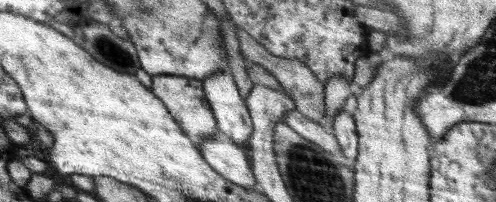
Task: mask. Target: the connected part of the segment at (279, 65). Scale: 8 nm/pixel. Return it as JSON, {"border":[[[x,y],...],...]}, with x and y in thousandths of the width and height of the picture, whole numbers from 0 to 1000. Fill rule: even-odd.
{"border":[[[476,134],[476,158],[484,213],[484,262],[488,262],[492,292],[502,312],[526,322],[536,351],[552,371],[569,426],[569,460],[577,465],[595,505],[595,540],[613,564],[613,579],[627,584],[629,599],[651,614],[657,540],[653,505],[655,431],[649,431],[651,411],[647,401],[635,391],[629,347],[621,342],[621,332],[613,322],[613,307],[548,272],[518,203],[512,203],[510,183],[504,183],[496,158],[480,144],[480,134]]]}

